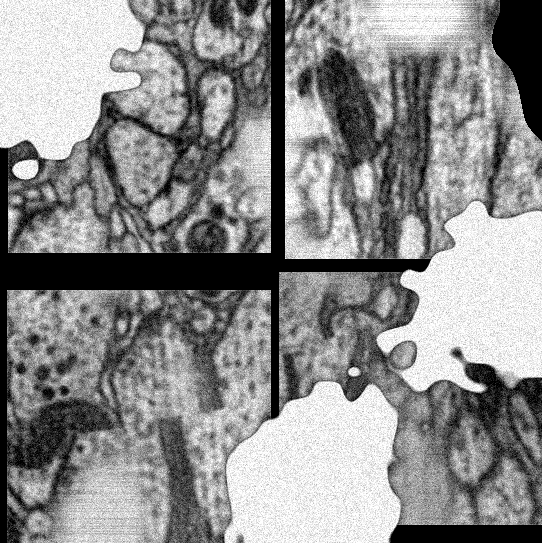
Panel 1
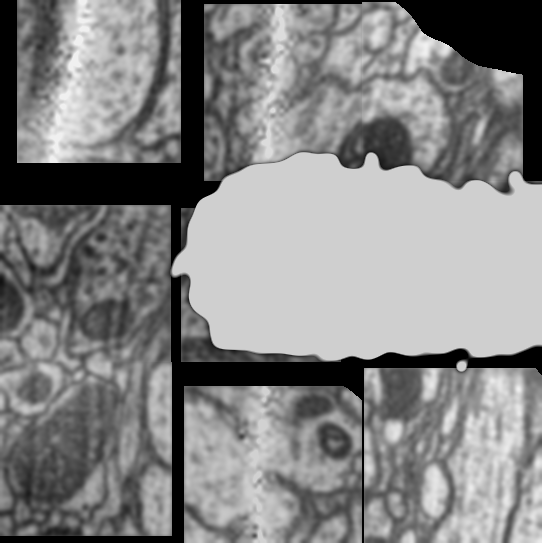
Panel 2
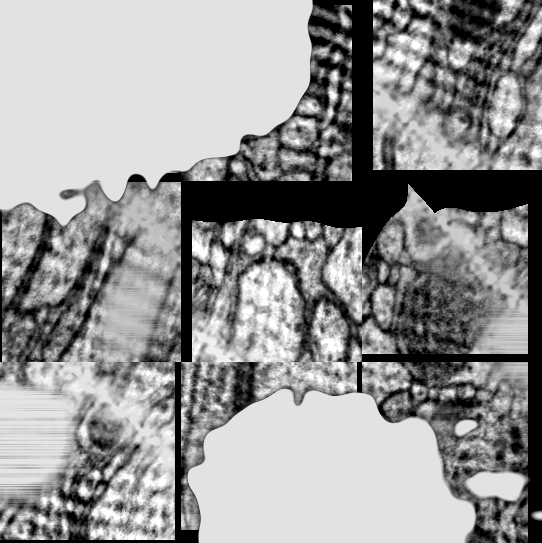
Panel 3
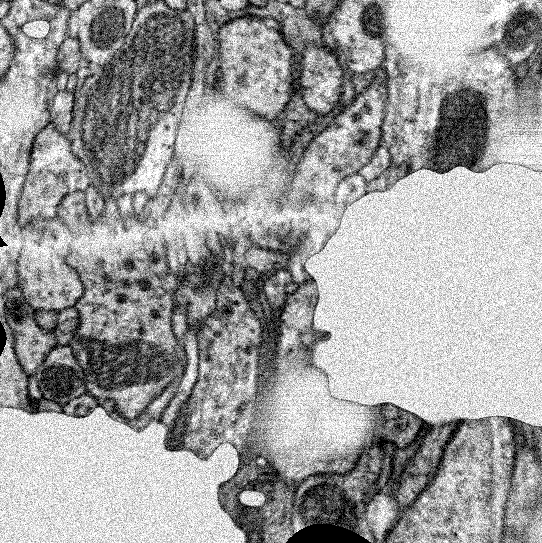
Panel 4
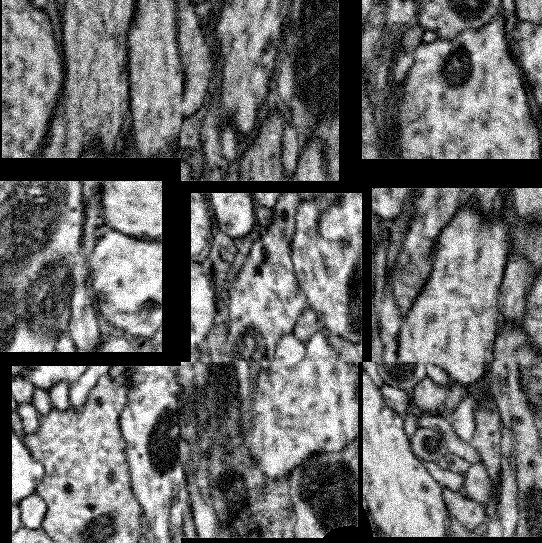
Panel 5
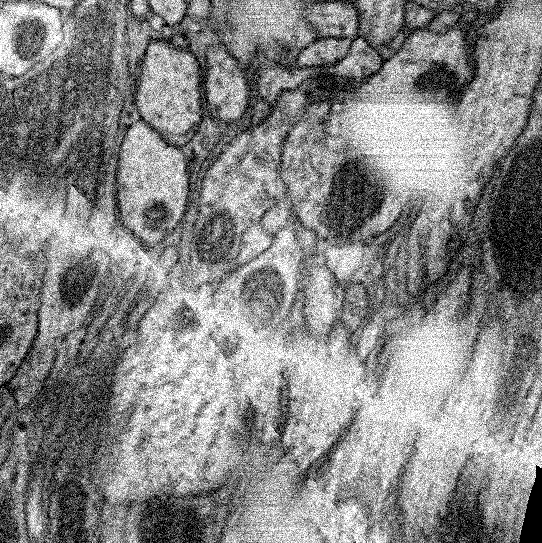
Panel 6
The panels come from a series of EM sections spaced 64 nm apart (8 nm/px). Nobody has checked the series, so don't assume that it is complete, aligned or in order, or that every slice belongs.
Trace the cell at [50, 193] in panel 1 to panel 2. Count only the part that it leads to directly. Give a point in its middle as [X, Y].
[70, 526]

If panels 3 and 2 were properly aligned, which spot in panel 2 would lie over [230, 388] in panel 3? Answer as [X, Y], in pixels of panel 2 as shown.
[28, 31]

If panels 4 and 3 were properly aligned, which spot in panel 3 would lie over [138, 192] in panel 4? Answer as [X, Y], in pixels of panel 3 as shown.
[465, 390]

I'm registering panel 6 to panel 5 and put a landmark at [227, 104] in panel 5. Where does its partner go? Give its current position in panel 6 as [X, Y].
[421, 226]

